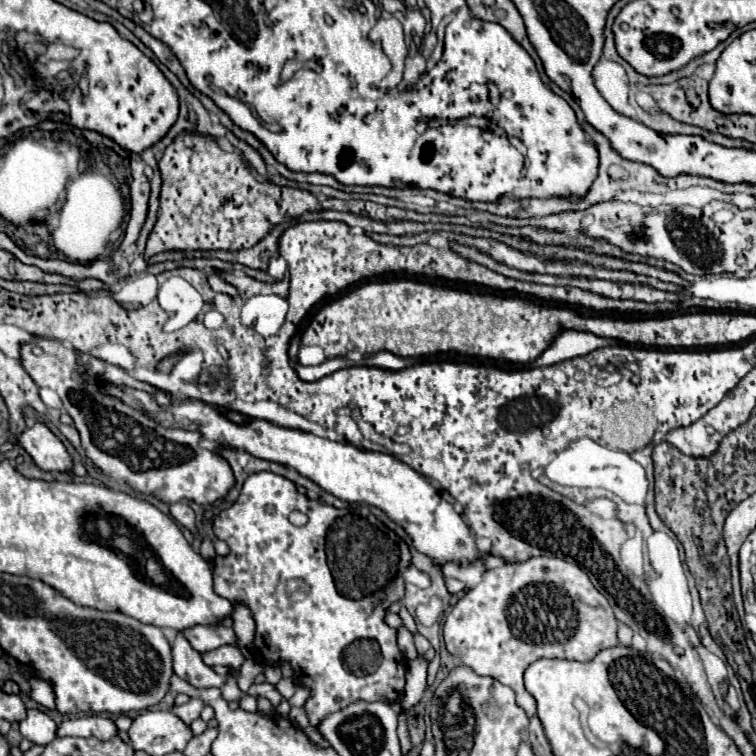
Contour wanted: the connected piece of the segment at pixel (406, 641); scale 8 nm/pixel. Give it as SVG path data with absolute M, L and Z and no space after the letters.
M400 626L400 628L397 629L397 644L398 648L402 650L402 654L404 654L408 660L418 658L418 652L416 652L414 640L412 640L412 632L408 632L406 626Z

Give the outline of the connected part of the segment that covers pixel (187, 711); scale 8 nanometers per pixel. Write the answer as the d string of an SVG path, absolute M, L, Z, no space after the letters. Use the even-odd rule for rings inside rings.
M188 700L186 704L174 706L172 710L174 710L174 714L178 714L186 724L190 724L192 720L196 720L196 718L200 716L202 708L204 708L204 702L202 702L202 700Z

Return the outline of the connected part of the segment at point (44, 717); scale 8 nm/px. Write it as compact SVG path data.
M28 710L28 716L20 722L22 736L40 746L46 746L56 738L56 728L58 726L54 724L54 720L42 710Z

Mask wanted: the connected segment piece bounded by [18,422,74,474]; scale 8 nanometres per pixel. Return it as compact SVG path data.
M36 422L32 428L26 428L18 442L24 446L24 450L32 456L36 466L44 472L72 472L74 460L68 454L66 446L40 422Z

